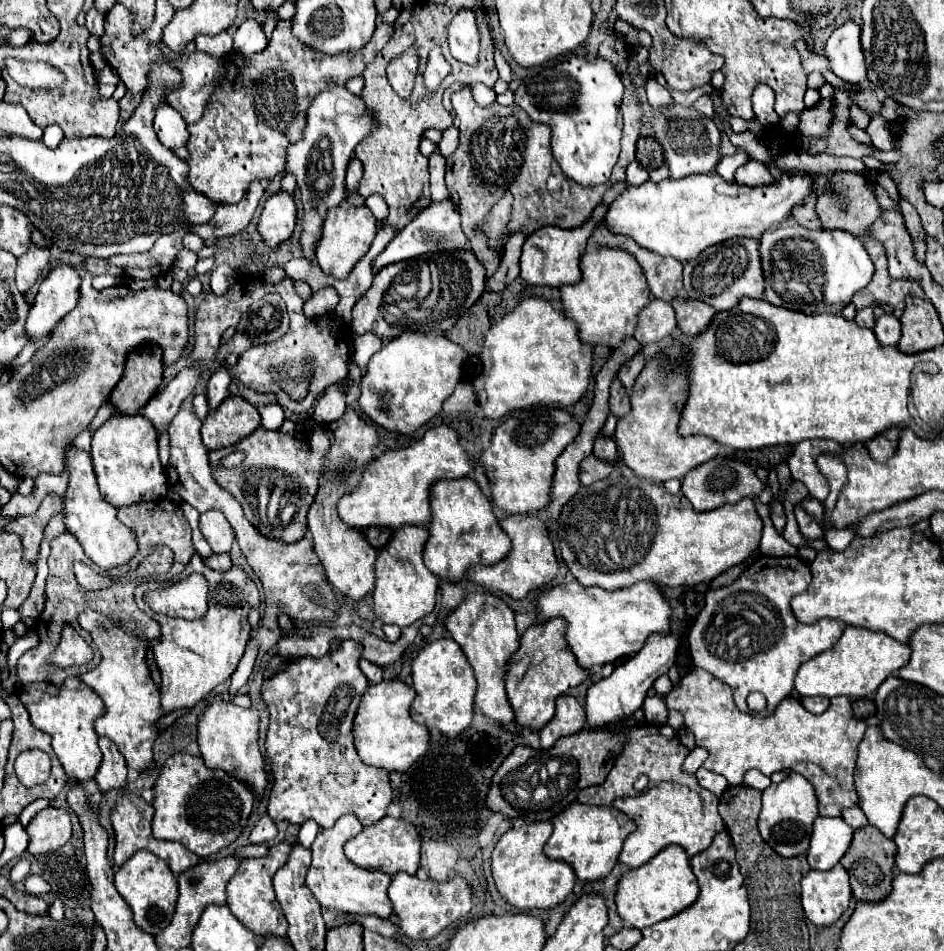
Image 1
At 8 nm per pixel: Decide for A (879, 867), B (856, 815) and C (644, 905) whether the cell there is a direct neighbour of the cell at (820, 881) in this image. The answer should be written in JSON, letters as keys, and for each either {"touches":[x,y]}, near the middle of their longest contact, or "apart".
{"A":{"touches":[848,877]},"B":"apart","C":"apart"}

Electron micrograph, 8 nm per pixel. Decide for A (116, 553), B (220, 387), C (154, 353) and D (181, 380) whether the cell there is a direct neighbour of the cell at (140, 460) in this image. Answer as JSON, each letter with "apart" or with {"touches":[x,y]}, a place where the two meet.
{"A":{"touches":[97,484]},"B":"apart","C":{"touches":[126,413]},"D":{"touches":[149,422]}}

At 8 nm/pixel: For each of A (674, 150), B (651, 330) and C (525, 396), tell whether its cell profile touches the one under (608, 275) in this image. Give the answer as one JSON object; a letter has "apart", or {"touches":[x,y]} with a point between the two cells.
{"A":"apart","B":{"touches":[637,318]},"C":{"touches":[576,327]}}

